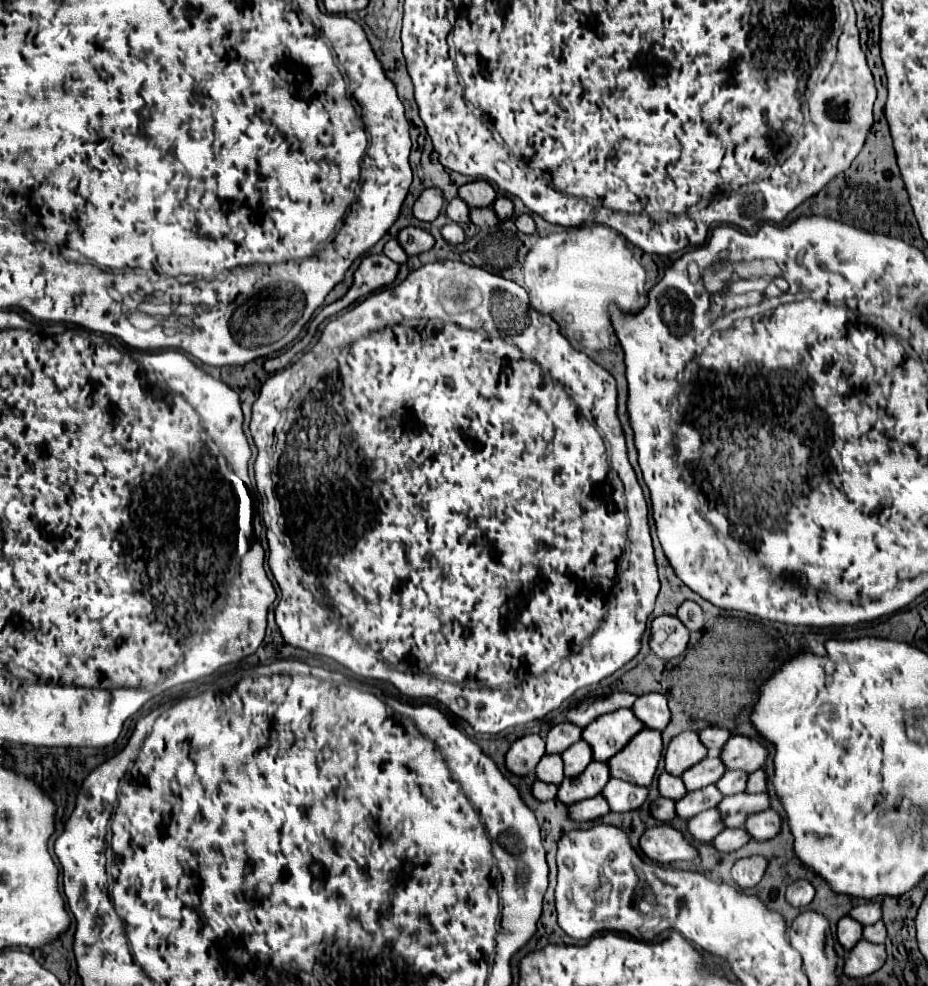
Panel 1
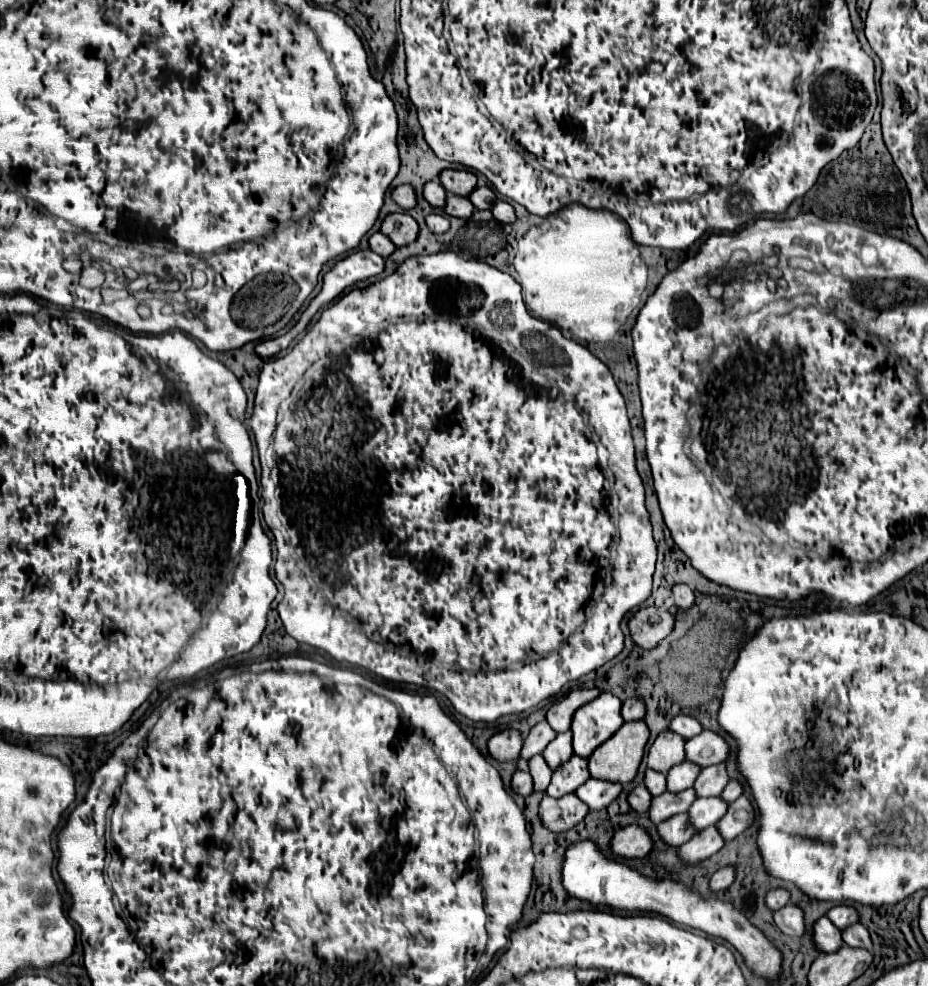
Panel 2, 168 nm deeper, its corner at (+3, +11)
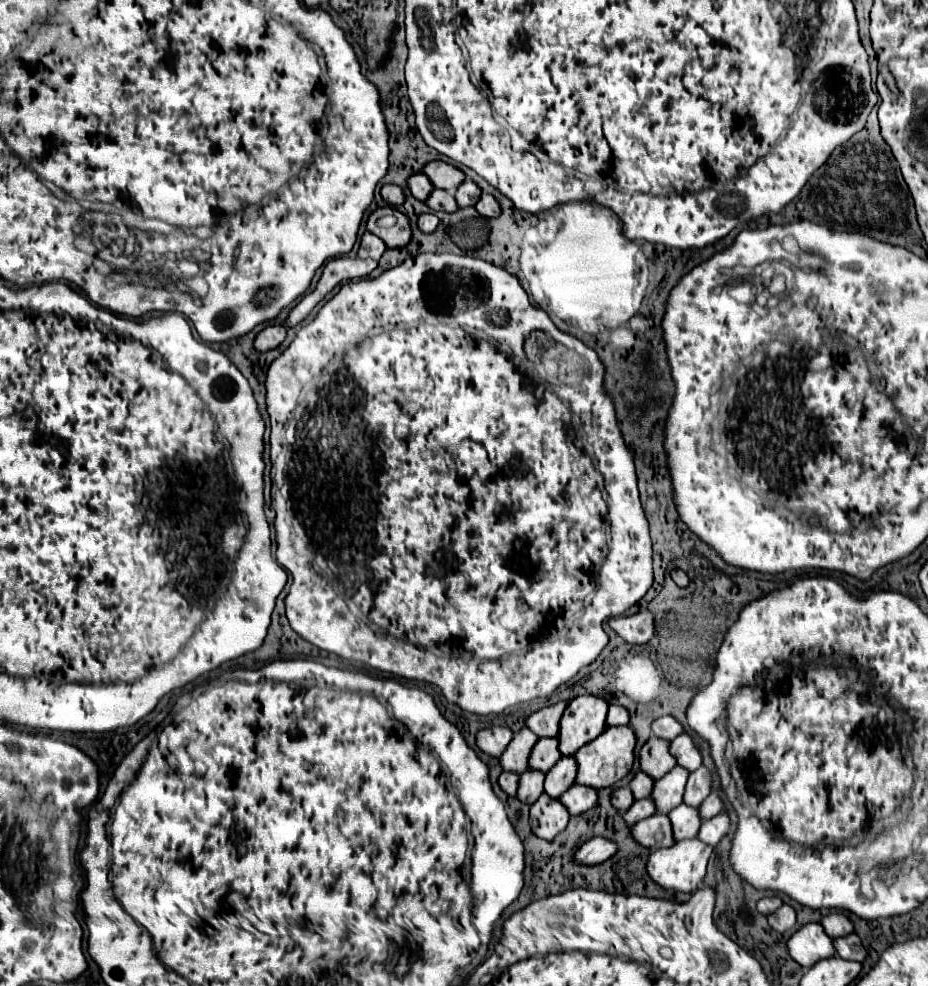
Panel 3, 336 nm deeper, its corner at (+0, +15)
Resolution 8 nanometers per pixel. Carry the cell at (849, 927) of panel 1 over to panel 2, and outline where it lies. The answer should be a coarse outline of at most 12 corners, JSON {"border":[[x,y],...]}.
{"border":[[830,918],[814,924],[814,942],[822,952],[836,952],[842,946]]}

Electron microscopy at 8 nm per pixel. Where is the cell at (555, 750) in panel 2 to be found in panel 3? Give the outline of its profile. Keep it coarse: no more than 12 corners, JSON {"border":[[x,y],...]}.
{"border":[[539,738],[529,770],[547,772],[559,758],[557,738]]}

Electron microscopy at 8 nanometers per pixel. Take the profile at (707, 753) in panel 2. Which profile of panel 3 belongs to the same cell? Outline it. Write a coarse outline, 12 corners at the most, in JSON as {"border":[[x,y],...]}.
{"border":[[689,734],[671,740],[669,752],[689,772],[701,764],[701,752]]}

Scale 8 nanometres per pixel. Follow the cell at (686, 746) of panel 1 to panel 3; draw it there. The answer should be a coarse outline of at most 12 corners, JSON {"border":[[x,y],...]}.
{"border":[[651,736],[639,752],[641,772],[659,780],[677,762],[669,742]]}

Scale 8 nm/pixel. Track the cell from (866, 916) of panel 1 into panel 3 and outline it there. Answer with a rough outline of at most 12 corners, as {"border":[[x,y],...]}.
{"border":[[839,912],[821,920],[833,940],[853,932],[849,918]]}

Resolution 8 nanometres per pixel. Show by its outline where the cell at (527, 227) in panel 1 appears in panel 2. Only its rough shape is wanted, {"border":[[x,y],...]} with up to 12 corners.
{"border":[[494,204],[492,214],[504,224],[516,222],[512,204]]}

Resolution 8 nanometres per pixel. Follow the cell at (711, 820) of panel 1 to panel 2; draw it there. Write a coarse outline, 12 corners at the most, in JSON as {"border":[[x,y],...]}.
{"border":[[688,814],[668,818],[658,826],[670,846],[682,846],[698,830]]}

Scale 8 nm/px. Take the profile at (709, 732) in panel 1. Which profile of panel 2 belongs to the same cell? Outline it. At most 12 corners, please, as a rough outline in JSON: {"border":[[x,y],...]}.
{"border":[[676,716],[670,730],[686,740],[702,732],[702,724],[692,716]]}

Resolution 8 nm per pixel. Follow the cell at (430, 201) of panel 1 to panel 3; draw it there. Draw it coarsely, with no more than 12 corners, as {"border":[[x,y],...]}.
{"border":[[385,184],[381,196],[389,206],[399,206],[405,200],[403,188]]}

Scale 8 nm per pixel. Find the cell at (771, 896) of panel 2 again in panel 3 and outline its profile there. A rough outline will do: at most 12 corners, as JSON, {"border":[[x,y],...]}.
{"border":[[767,896],[757,902],[757,910],[769,916],[781,904],[781,898]]}

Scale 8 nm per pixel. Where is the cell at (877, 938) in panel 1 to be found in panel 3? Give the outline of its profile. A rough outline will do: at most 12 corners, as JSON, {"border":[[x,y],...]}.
{"border":[[857,934],[833,940],[835,956],[853,962],[865,960]]}

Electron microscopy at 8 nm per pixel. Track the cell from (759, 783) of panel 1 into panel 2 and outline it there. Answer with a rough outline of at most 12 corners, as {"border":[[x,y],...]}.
{"border":[[732,780],[720,794],[726,802],[744,794],[744,784]]}

